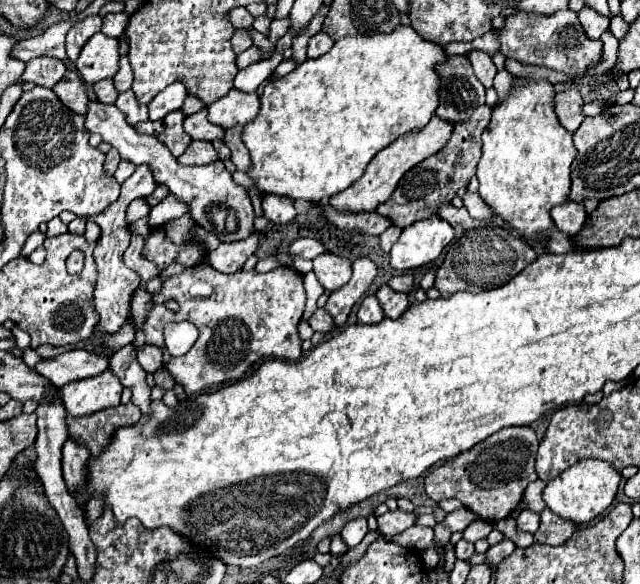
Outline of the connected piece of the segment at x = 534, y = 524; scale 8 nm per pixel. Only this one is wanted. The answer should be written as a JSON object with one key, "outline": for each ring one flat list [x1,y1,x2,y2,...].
{"outline":[[523,509,521,515,517,517,517,529,535,533,539,529,539,513,535,513,531,509]]}

